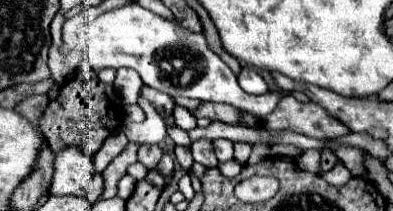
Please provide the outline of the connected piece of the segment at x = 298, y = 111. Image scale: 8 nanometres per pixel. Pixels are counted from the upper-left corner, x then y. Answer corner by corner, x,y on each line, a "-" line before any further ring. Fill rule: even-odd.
283,95
269,117
261,121
265,129
289,129
313,139
333,139
349,133
345,125
329,117
317,103
301,103
291,95

